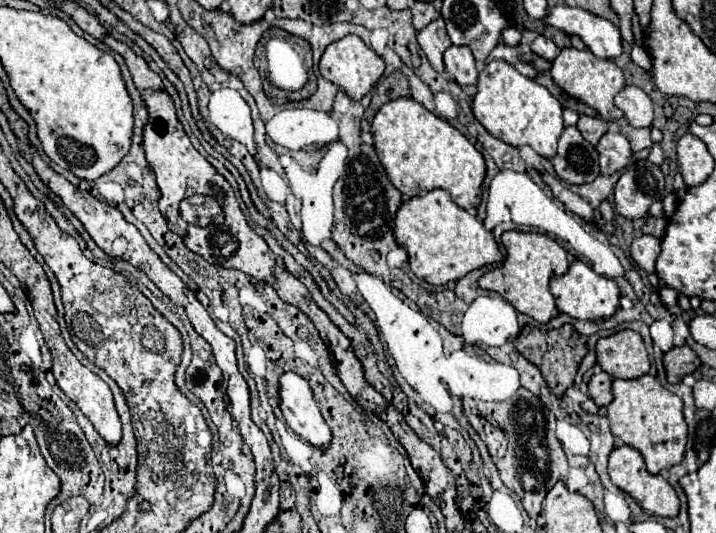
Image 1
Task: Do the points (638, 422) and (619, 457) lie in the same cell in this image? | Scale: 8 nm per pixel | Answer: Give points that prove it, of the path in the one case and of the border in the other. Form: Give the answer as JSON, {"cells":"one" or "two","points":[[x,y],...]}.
{"cells":"two","points":[[624,444],[630,445],[632,446],[632,448],[637,448],[642,453],[648,472],[654,474],[664,472]]}

